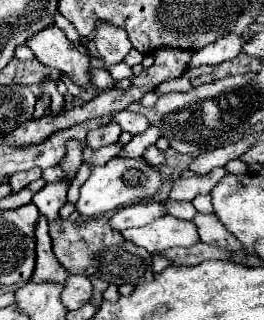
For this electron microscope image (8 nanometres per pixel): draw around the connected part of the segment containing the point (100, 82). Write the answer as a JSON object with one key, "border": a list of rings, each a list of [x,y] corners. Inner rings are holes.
{"border":[[[90,68],[90,80],[98,88],[107,90],[115,87],[116,81],[104,69]]]}

